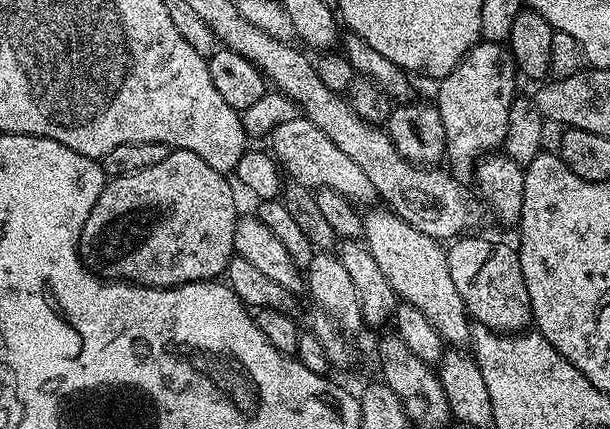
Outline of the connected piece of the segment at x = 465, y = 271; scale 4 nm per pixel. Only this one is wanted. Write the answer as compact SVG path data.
M467 235L452 239L446 253L450 277L453 278L453 285L464 302L468 316L492 332L517 334L524 331L532 321L531 303L518 251L512 245L510 247L479 236Z

